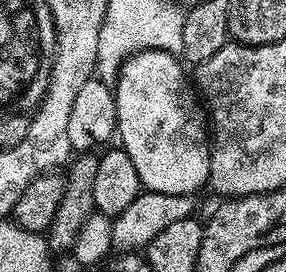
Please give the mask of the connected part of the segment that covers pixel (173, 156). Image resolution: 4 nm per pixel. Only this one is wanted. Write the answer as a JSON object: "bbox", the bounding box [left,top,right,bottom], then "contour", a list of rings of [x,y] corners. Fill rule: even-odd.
{"bbox":[115,51,211,189],"contour":[[[140,51],[138,55],[130,55],[120,67],[121,76],[115,82],[119,139],[125,142],[122,143],[123,150],[131,157],[135,169],[139,169],[142,188],[189,189],[185,187],[206,186],[209,183],[211,139],[202,108],[189,104],[191,83],[185,80],[186,68],[182,60],[166,51]]]}

